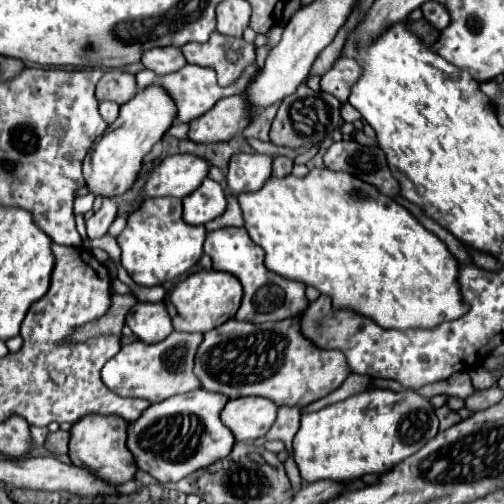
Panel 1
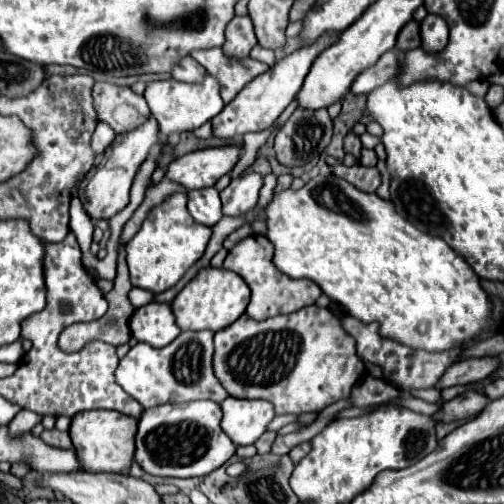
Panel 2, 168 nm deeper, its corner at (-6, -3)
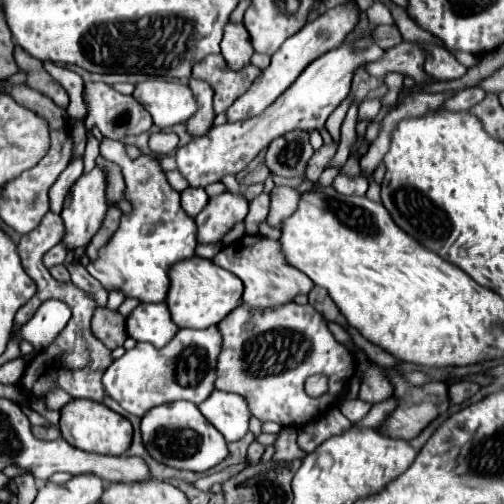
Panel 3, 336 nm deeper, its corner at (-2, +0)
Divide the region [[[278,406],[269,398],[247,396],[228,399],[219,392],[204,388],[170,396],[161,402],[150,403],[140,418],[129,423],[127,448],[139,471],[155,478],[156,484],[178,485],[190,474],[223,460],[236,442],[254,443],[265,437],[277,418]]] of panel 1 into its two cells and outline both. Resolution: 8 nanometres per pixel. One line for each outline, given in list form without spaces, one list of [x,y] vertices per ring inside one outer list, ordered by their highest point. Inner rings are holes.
[[[200,388],[150,403],[127,428],[127,448],[139,471],[155,478],[156,484],[178,485],[168,482],[182,483],[190,474],[226,458],[236,443],[234,434],[220,419],[228,400],[224,394]]]
[[[247,396],[229,399],[220,414],[236,442],[254,443],[265,437],[277,418],[278,406],[269,398]]]

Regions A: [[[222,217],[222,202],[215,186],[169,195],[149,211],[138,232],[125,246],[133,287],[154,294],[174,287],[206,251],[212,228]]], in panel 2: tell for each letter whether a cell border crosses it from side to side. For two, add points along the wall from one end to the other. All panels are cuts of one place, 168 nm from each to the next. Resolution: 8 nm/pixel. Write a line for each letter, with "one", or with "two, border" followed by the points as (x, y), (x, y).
A: two, border (187, 192), (187, 211), (197, 222), (211, 228)

